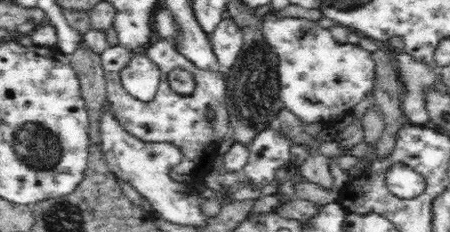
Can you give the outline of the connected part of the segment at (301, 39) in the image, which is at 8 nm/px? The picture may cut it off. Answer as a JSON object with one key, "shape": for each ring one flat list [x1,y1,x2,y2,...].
{"shape":[[269,18,264,20,264,35,266,42,272,46,279,57,280,99,289,110,299,112,299,100,311,104,337,104,337,98,345,100,345,108,352,108,361,102,364,95,372,92,375,76,375,66,371,53,359,45,336,42,329,29,320,27,315,22,301,18]]}

